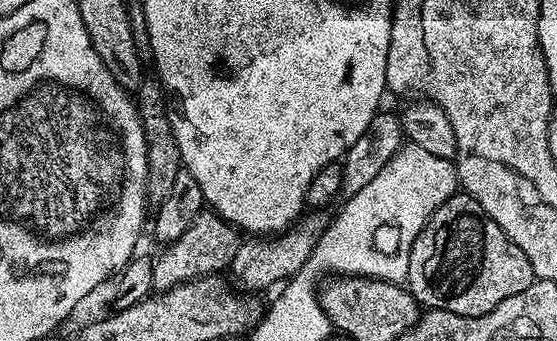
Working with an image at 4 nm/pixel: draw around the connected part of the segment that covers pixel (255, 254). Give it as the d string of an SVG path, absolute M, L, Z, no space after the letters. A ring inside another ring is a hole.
M310 211L285 233L271 236L269 239L243 240L242 245L238 248L236 259L229 268L231 274L235 273L238 276L237 284L250 291L258 291L254 289L266 289L273 281L282 283L295 277L312 255L320 235L327 227L328 217L325 217L324 214L325 212L322 211Z

